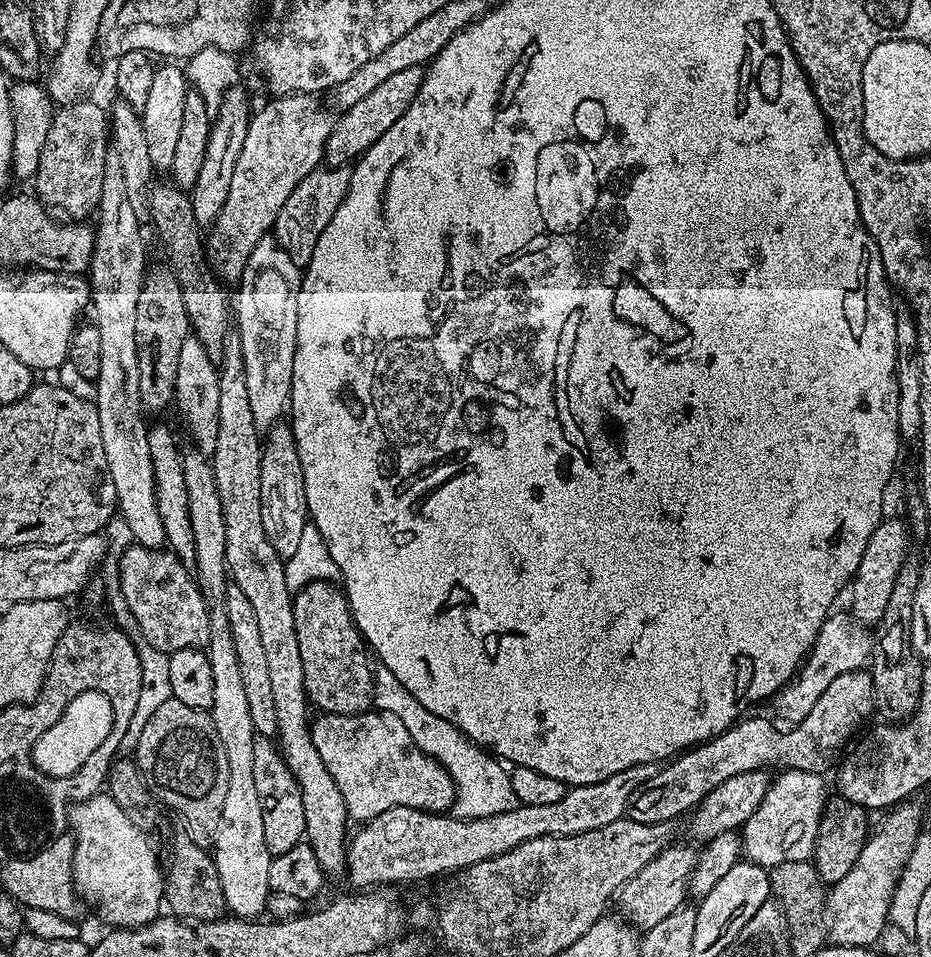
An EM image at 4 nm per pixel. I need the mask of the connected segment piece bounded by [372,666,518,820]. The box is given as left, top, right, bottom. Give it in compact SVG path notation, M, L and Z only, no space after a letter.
M382 666L374 672L372 702L379 711L397 716L402 726L410 730L410 738L414 738L418 750L434 758L448 771L456 787L454 812L459 819L490 818L517 808L509 769L489 749L475 744L462 730L458 730L458 726L446 722L446 718L438 718L438 714L430 714L430 710L426 710L426 706L422 706L422 702L418 702L418 698L414 698L414 694L410 694L410 690L406 690L406 686L402 686L402 682Z

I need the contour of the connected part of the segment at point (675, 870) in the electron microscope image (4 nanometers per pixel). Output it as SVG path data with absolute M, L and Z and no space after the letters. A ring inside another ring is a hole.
M679 844L665 848L655 860L642 866L642 870L638 870L638 874L634 874L634 878L630 878L630 882L626 882L620 888L618 893L620 908L625 912L623 913L625 917L632 916L631 923L637 929L647 930L658 926L662 918L670 918L670 914L674 914L674 910L678 910L685 903L688 879L696 869L698 852L695 847L692 849Z

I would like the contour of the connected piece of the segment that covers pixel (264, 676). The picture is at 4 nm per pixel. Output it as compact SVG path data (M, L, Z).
M229 583L224 592L222 611L230 626L230 638L234 638L234 654L238 656L238 671L242 674L242 687L246 690L246 703L250 706L250 722L254 722L257 733L269 738L277 735L278 717L274 710L274 697L270 686L270 673L266 662L266 650L262 646L262 633L258 631L258 618L246 594L238 586Z

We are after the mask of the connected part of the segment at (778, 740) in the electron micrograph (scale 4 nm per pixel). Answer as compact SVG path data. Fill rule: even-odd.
M871 671L838 674L838 678L826 686L814 710L810 710L810 714L806 714L800 724L784 730L788 732L779 732L770 721L749 715L727 728L720 736L679 753L671 762L665 763L660 772L650 778L650 782L634 790L627 815L643 824L683 817L683 812L691 813L696 805L701 804L704 796L710 794L714 786L726 782L726 778L767 769L767 764L777 764L780 770L793 768L827 773L827 768L832 763L833 767L841 759L850 741L861 731L859 728L867 722L868 715L873 715L875 706Z

